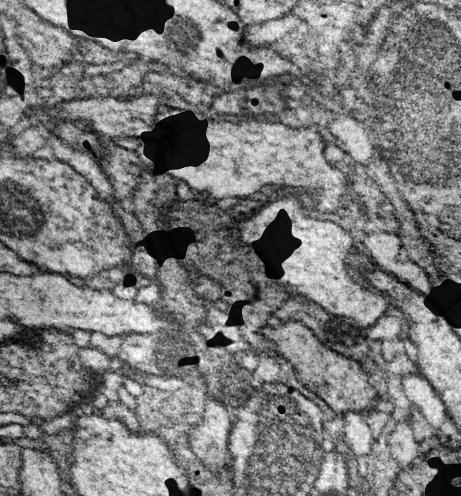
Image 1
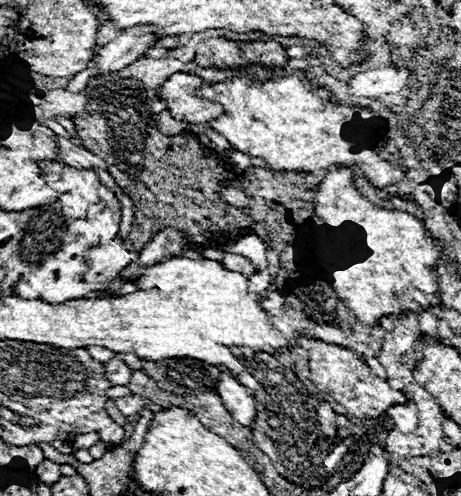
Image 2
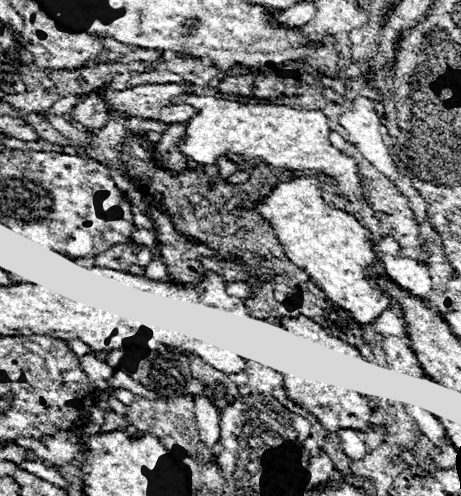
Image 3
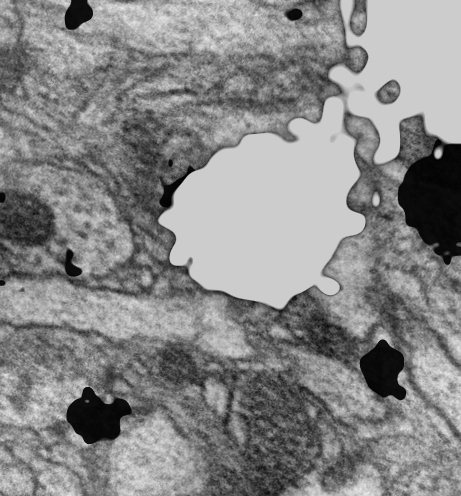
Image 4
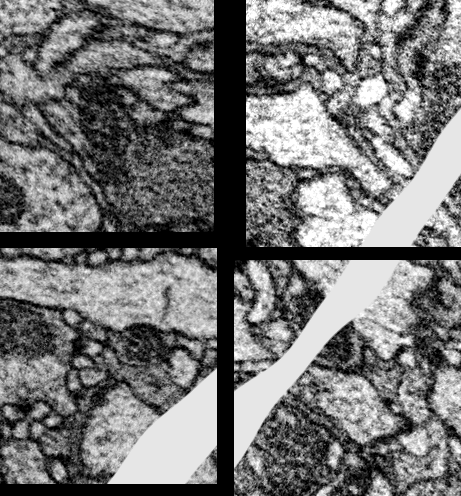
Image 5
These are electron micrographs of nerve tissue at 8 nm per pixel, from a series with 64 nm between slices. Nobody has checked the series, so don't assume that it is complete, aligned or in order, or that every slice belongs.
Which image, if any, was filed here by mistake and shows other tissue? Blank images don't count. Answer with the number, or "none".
none

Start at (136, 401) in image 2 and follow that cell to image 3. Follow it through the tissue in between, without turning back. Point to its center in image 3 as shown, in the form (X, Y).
(114, 422)

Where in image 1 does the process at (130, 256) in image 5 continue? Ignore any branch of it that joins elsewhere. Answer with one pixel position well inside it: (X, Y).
(150, 295)

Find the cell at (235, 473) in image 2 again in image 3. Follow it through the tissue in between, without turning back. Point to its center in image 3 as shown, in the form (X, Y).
(131, 484)

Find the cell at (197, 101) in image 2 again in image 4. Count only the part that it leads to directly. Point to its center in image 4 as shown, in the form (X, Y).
(173, 110)

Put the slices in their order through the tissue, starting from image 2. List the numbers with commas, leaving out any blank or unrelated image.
2, 5, 4, 3, 1

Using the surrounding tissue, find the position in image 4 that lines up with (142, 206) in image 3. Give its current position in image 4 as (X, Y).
(142, 225)

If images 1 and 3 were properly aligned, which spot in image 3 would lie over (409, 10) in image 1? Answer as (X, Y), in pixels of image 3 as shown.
(406, 5)

